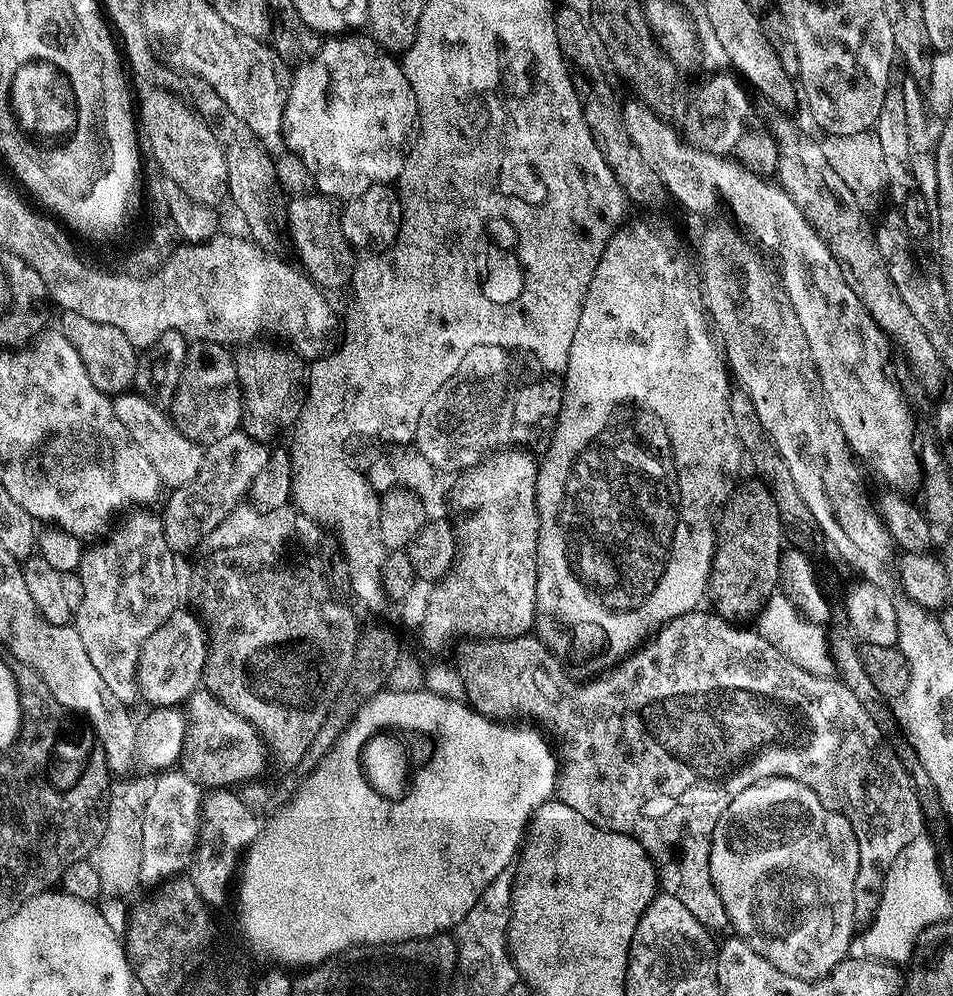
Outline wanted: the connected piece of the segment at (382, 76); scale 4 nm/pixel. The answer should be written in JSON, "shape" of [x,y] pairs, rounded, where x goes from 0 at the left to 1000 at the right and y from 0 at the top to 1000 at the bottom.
{"shape":[[[361,34],[356,38],[344,38],[337,43],[332,56],[316,63],[310,69],[306,77],[306,88],[303,91],[302,105],[298,114],[298,131],[300,134],[300,145],[312,157],[316,157],[328,170],[349,169],[361,177],[379,177],[382,183],[416,183],[419,173],[423,169],[426,156],[426,146],[434,133],[434,126],[438,123],[437,99],[430,82],[426,82],[426,74],[423,67],[418,63],[414,55],[408,54],[390,39],[386,34]]]}

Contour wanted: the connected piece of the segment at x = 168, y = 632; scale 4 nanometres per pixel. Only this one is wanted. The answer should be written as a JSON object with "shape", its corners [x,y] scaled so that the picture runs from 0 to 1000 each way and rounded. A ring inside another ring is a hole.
{"shape":[[[200,611],[195,613],[183,613],[176,619],[173,627],[168,629],[148,651],[148,659],[145,667],[145,688],[148,700],[157,705],[161,710],[182,709],[186,710],[194,706],[206,692],[209,692],[214,680],[214,673],[219,658],[219,634],[207,615]]]}

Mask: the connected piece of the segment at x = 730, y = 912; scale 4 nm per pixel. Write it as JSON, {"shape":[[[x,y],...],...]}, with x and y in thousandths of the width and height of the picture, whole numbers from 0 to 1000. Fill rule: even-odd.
{"shape":[[[820,779],[809,783],[800,783],[796,787],[789,787],[774,798],[767,800],[761,807],[764,808],[757,813],[751,827],[749,823],[746,828],[743,856],[745,857],[747,885],[751,891],[751,897],[758,902],[758,910],[762,910],[765,929],[769,933],[772,931],[771,937],[780,944],[784,944],[791,955],[825,978],[842,984],[852,984],[859,975],[872,977],[877,969],[887,963],[885,960],[889,958],[890,951],[894,948],[894,935],[899,931],[896,926],[896,894],[897,884],[901,882],[901,855],[900,842],[896,839],[892,825],[884,817],[863,809],[854,793],[842,789],[842,785],[833,785],[829,781]]]}

